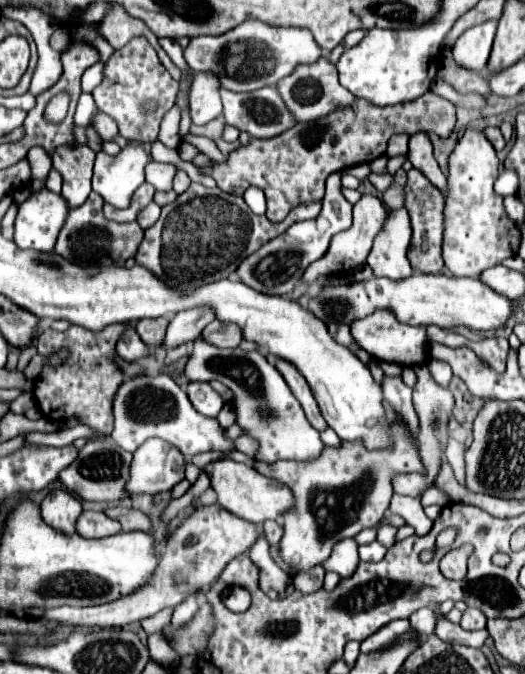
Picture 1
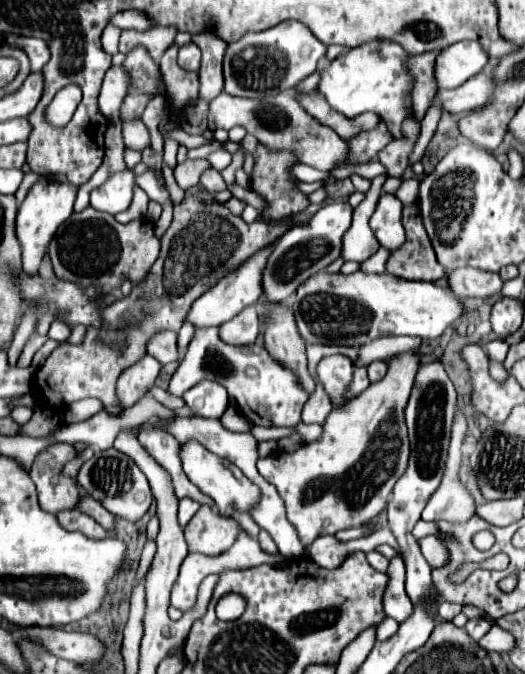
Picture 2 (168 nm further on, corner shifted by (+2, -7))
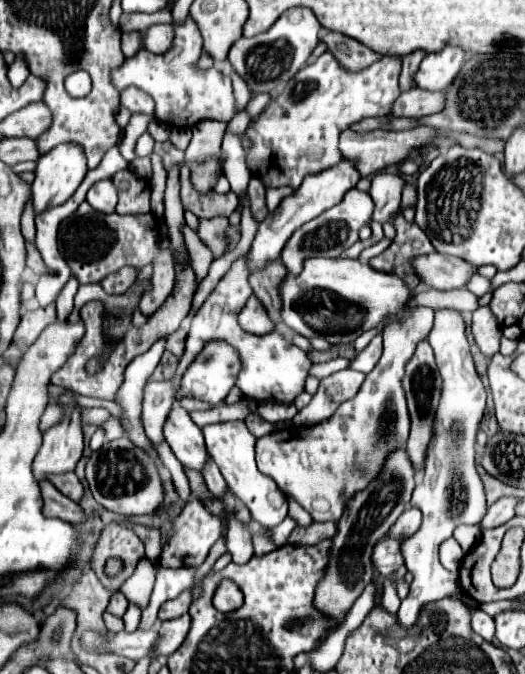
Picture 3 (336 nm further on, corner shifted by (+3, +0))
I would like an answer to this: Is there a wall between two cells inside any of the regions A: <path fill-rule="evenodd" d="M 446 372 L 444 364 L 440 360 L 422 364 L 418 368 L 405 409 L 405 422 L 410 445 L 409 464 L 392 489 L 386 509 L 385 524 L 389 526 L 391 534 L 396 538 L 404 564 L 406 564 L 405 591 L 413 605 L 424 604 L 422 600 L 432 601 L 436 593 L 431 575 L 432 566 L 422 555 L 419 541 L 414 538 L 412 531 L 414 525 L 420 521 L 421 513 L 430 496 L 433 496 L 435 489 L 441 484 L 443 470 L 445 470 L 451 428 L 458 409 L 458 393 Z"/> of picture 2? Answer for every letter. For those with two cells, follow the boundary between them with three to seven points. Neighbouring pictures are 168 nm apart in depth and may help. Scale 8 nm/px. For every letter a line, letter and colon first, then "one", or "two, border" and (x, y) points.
A: one

